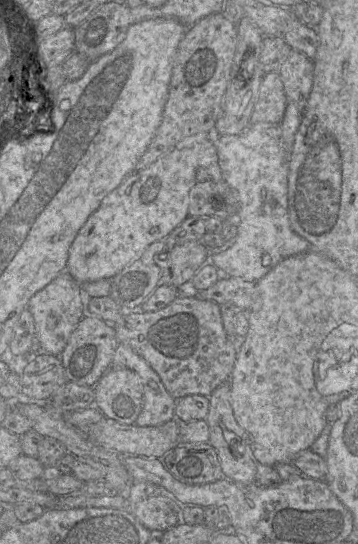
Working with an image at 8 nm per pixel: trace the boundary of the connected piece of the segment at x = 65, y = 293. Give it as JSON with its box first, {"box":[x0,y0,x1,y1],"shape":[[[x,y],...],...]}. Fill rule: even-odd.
{"box":[27,270,85,356],"shape":[[[64,270],[29,300],[27,309],[35,322],[36,346],[44,353],[60,356],[72,332],[85,316],[81,285],[67,270]]]}

